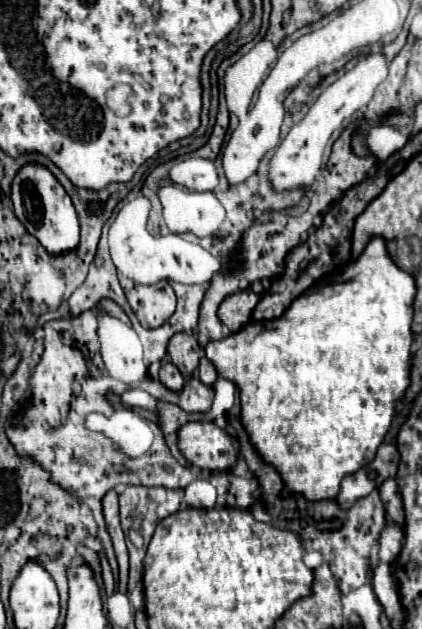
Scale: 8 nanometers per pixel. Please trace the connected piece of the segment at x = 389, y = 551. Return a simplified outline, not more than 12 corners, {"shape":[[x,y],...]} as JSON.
{"shape":[[387,523],[379,541],[379,561],[391,565],[403,549],[403,533]]}

